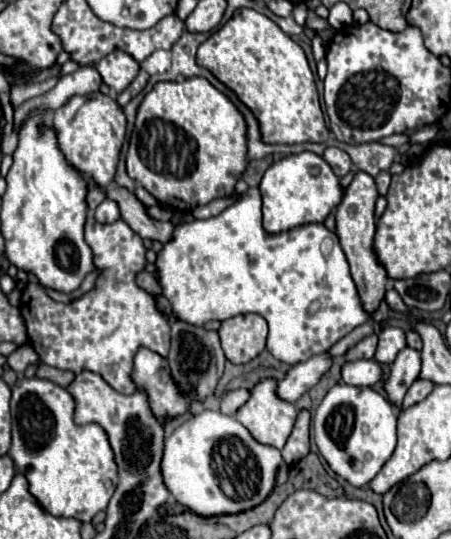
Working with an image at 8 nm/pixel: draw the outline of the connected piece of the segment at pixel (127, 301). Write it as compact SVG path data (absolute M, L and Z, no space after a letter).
M93 214L85 224L87 244L95 254L95 266L105 272L97 278L95 288L71 304L53 302L43 286L27 284L21 296L21 316L27 326L29 344L39 352L41 360L49 366L81 372L91 370L117 392L133 394L131 382L133 354L139 346L147 346L161 356L169 352L169 322L155 308L155 298L135 284L135 274L145 268L145 246L137 232L127 222L117 220L111 224L99 224Z

